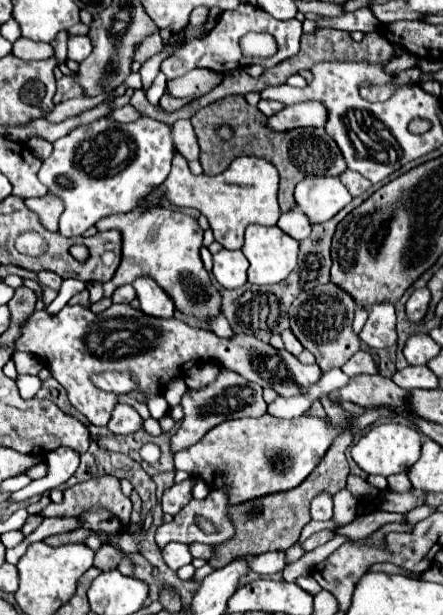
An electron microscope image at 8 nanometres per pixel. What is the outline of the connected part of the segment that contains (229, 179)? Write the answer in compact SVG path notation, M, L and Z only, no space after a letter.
M175 150L169 178L161 186L155 186L153 192L161 190L171 204L197 208L209 220L215 240L223 244L225 249L239 250L244 244L245 228L249 224L263 224L263 226L277 224L281 216L281 210L277 206L277 184L279 184L277 170L263 158L239 156L221 174L195 176L191 174L187 160Z

